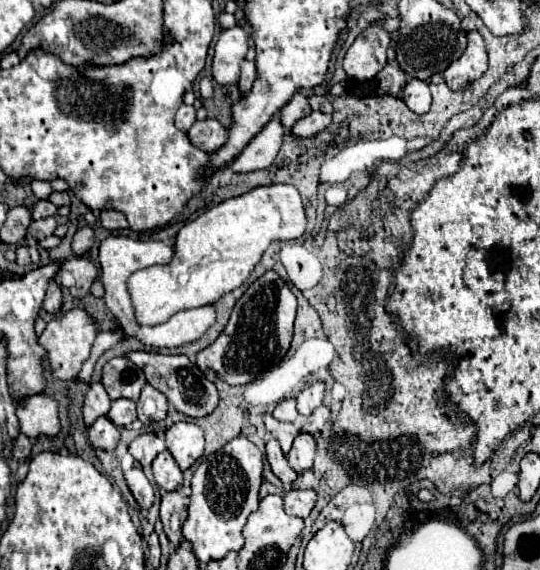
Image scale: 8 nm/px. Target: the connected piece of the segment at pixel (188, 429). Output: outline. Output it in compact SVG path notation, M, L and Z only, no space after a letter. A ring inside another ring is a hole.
M177 422L167 430L165 444L179 468L185 472L203 454L203 430L191 422Z

